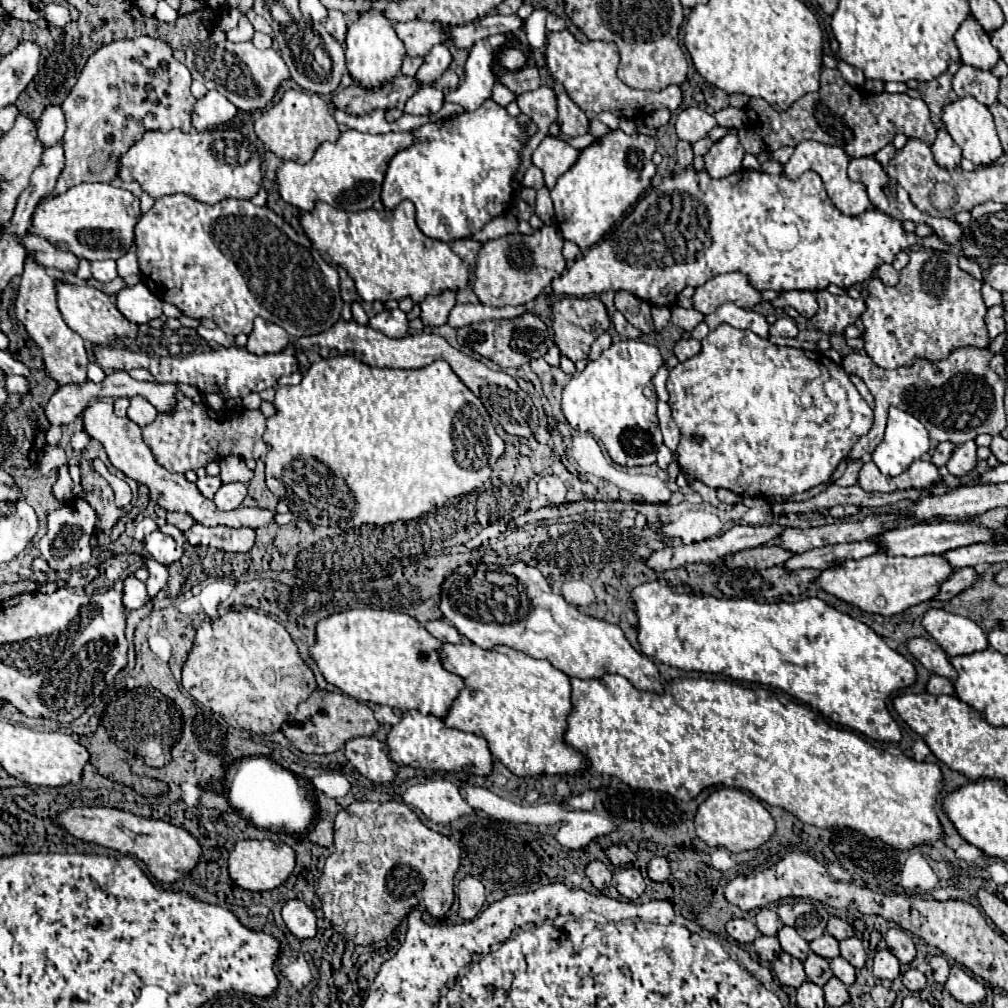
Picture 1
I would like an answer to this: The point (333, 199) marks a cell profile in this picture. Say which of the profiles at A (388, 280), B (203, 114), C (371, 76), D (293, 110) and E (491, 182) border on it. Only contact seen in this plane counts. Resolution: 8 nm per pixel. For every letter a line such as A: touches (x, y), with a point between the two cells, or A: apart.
A: touches (335, 207)
B: apart
C: apart
D: touches (313, 152)
E: touches (391, 158)

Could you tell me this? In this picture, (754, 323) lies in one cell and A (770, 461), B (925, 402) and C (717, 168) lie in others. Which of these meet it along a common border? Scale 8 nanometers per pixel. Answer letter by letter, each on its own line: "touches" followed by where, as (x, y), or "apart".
A: touches (741, 329)
B: apart
C: apart

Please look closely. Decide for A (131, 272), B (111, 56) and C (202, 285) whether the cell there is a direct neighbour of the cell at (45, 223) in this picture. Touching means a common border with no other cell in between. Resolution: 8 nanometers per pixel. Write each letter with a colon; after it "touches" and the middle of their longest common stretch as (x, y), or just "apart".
A: touches (125, 252)
B: touches (83, 182)
C: touches (134, 227)

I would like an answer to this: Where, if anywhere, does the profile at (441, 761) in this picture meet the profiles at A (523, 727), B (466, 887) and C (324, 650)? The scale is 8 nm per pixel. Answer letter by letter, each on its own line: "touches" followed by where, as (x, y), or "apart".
A: touches (470, 732)
B: apart
C: touches (422, 713)

